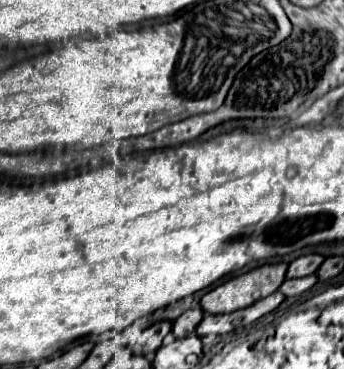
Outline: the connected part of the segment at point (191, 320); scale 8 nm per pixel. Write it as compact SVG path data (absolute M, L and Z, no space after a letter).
M189 309L185 311L175 323L173 323L173 333L175 337L187 337L187 335L193 335L197 325L201 323L203 319L203 311L201 309Z

